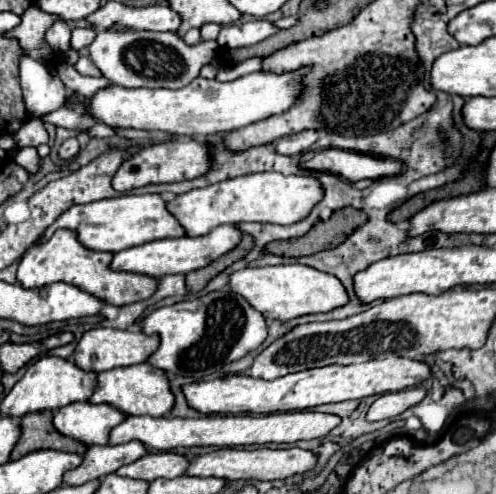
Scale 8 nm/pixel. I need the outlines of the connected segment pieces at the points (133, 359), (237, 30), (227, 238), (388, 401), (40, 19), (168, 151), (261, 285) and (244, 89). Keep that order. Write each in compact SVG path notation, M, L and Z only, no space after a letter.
M94 328L88 330L76 350L74 350L74 362L78 368L86 372L104 372L112 370L116 366L134 366L140 362L146 362L148 356L158 348L158 336L148 336L144 332L128 332L128 330L114 330L114 328Z
M252 20L252 22L244 22L244 24L222 26L216 42L222 48L242 48L242 46L258 44L260 40L264 40L276 32L278 32L278 28L272 22Z
M226 224L226 226L218 226L214 228L214 232L208 232L206 236L182 236L182 238L168 238L168 240L154 240L154 242L146 242L140 244L138 248L128 248L122 252L116 252L110 268L118 270L118 272L132 272L132 274L144 274L144 276L152 276L152 278L162 278L166 274L188 274L192 270L204 268L206 264L214 262L218 256L230 252L230 248L234 248L240 242L240 232L236 230L236 226Z
M416 386L416 388L406 388L400 392L388 392L378 396L378 400L370 406L366 418L368 420L386 420L386 418L394 418L402 412L406 412L408 408L420 404L426 398L426 388L424 386Z
M30 6L24 14L22 14L22 22L14 28L8 30L4 36L6 38L16 38L18 44L34 58L34 60L52 60L54 58L54 50L50 48L50 44L44 38L46 30L52 26L52 22L56 20L56 16L42 12L38 6Z
M180 138L176 142L164 142L158 146L150 146L140 150L136 156L128 158L120 170L116 172L112 186L118 192L128 192L132 188L140 188L146 184L158 184L158 182L180 182L180 180L192 180L202 174L206 174L210 168L210 156L208 156L208 144L192 138Z
M302 264L242 268L230 274L228 284L234 294L246 298L254 310L258 310L264 318L272 320L292 320L304 314L330 312L348 302L348 294L336 276Z
M308 68L280 76L272 72L254 72L234 82L194 78L190 84L178 90L166 90L166 88L128 90L110 84L106 88L100 88L88 102L82 98L82 108L98 122L116 128L142 128L150 132L162 130L168 134L194 136L194 138L208 134L214 136L286 112L300 96L302 76L306 72Z

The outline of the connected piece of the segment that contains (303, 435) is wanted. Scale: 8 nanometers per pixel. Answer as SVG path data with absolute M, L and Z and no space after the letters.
M284 412L266 416L202 416L202 418L152 418L152 416L128 416L110 432L110 444L124 444L130 440L142 442L150 450L168 452L180 446L250 446L250 444L294 444L298 440L314 440L326 436L340 424L334 414L320 412Z

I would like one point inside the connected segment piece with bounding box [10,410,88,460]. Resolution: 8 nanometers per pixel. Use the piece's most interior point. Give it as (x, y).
(38, 433)

